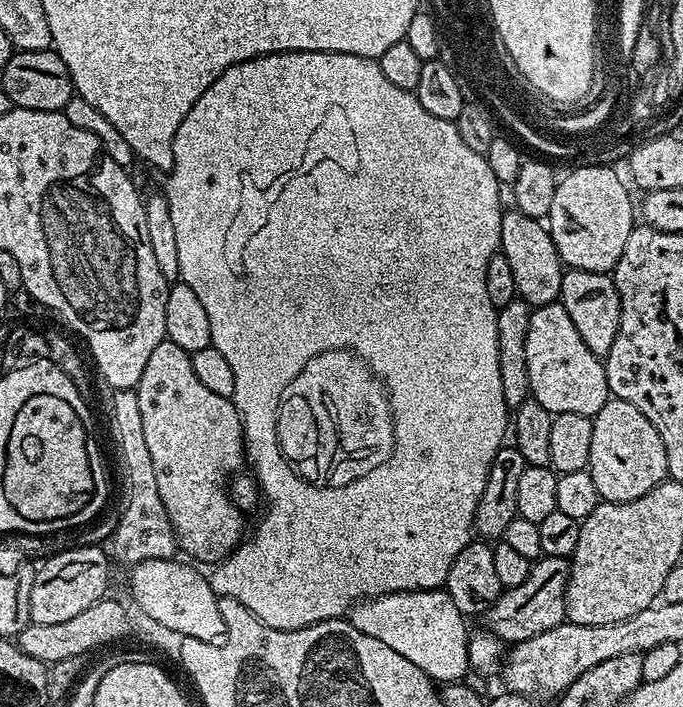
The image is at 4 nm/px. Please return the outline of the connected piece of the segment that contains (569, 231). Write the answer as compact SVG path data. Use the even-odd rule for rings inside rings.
M586 164L585 168L574 169L569 176L559 177L546 227L561 264L578 270L611 273L618 258L622 258L622 246L626 246L626 238L630 238L634 227L634 200L632 204L628 197L629 185L620 181L615 167Z

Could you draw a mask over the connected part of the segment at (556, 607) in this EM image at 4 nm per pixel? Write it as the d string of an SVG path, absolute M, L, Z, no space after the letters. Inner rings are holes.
M543 555L533 563L530 574L526 574L526 582L519 586L506 588L487 612L483 613L483 627L493 632L505 645L511 646L526 638L534 638L534 634L542 634L546 630L554 630L554 626L565 623L564 599L568 589L570 564L562 556Z

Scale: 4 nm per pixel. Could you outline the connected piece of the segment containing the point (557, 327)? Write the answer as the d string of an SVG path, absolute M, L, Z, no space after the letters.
M559 302L532 309L530 330L526 330L526 374L530 378L531 399L542 402L542 406L546 406L546 410L553 414L573 412L593 417L610 398L604 360L594 355L586 342L582 342L574 322L570 322L570 314L566 314Z

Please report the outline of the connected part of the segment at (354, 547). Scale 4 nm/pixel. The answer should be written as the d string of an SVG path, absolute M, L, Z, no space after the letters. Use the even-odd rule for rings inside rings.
M275 52L265 56L256 56L252 60L238 62L234 66L230 66L210 85L206 90L206 94L202 94L202 98L198 98L198 102L194 102L194 106L190 106L190 114L186 114L186 118L182 118L182 126L178 126L178 134L174 134L174 166L166 173L165 180L168 181L162 185L162 191L166 202L170 202L170 219L172 219L174 225L174 235L178 245L179 283L190 286L190 290L194 290L194 295L202 302L202 306L206 309L208 321L210 321L212 347L217 348L224 355L226 363L230 365L230 370L234 370L234 394L231 401L240 411L240 421L244 427L246 452L276 452L276 440L272 440L272 412L277 412L276 396L280 396L280 388L284 388L284 380L288 380L288 376L292 376L292 372L296 372L296 368L300 368L300 364L304 364L304 360L308 360L308 356L298 356L298 354L308 352L308 348L332 348L333 342L340 342L347 350L343 354L328 354L328 356L322 356L322 358L314 360L305 370L307 375L302 376L299 382L294 382L290 386L287 396L292 398L298 392L310 394L310 376L312 376L312 384L320 386L328 394L328 398L330 398L330 402L332 402L332 406L334 406L334 410L338 414L338 419L332 419L332 432L328 432L328 440L339 440L344 435L346 448L348 446L350 448L358 446L358 454L354 458L342 462L340 468L334 472L334 482L336 484L348 482L350 478L370 470L374 464L381 464L379 472L372 472L372 476L368 476L368 480L364 480L364 484L352 484L352 488L344 488L344 492L316 492L316 487L311 486L311 484L300 484L300 480L296 480L296 472L292 472L291 476L284 476L280 474L280 468L260 468L259 472L254 475L256 483L259 485L259 495L264 503L262 508L264 517L261 518L260 525L257 526L256 533L252 536L252 544L241 542L226 559L220 561L219 564L211 569L210 579L212 589L216 591L216 595L219 597L229 596L234 598L234 602L242 602L242 606L246 606L246 610L250 610L250 614L254 614L262 623L274 630L298 630L323 620L341 619L351 609L352 605L359 604L365 598L385 596L395 592L417 592L418 590L430 590L431 588L444 588L448 582L450 566L454 566L454 558L458 558L458 554L462 554L465 546L473 543L476 508L480 505L480 499L486 490L486 478L490 474L490 466L494 462L498 450L505 447L504 432L506 436L510 428L510 409L506 406L506 398L502 398L502 370L498 366L498 322L496 321L498 310L492 305L490 298L486 294L486 266L493 254L500 248L502 218L504 217L505 209L500 208L502 185L498 178L494 178L494 170L490 170L487 155L478 150L470 150L470 146L466 146L466 142L462 142L462 134L458 134L455 123L446 118L437 118L435 114L430 114L430 110L426 110L426 106L422 106L422 102L418 102L415 92L402 90L402 86L394 86L394 82L387 80L386 74L382 74L382 66L373 57L359 56L358 54L338 54L337 52ZM354 351L384 379L384 388L388 391L388 400L379 380L358 357L353 355Z

